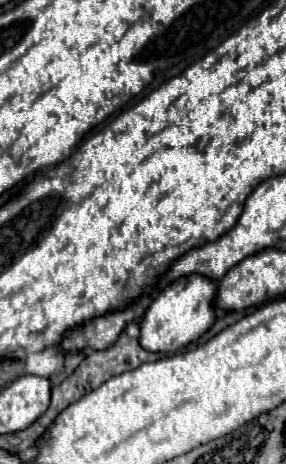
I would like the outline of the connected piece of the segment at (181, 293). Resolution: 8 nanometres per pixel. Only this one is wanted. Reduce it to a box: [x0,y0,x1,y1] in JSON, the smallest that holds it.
[139,275,217,353]

